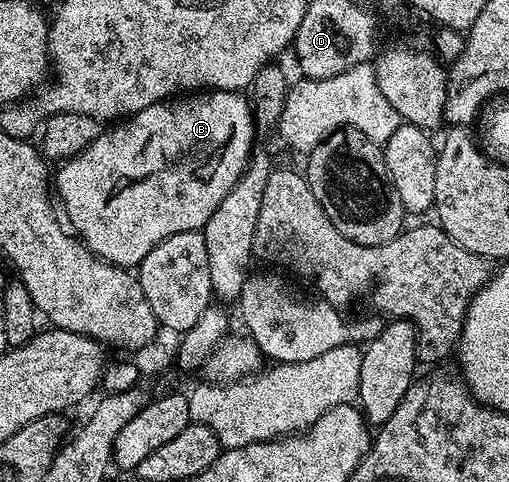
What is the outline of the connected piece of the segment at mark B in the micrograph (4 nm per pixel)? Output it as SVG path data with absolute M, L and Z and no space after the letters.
M202 90L200 93L185 93L172 101L151 105L110 127L113 127L110 131L109 128L102 130L101 135L95 137L95 141L91 141L91 145L87 145L87 149L83 149L83 153L79 153L73 159L64 160L58 166L61 168L55 171L55 195L63 208L63 215L68 226L72 228L77 238L93 252L94 256L105 260L106 263L114 263L115 266L126 269L136 268L143 261L143 257L147 257L147 253L151 253L151 249L155 249L155 245L167 241L167 237L171 237L175 233L202 230L215 209L218 209L220 202L227 197L227 193L230 193L232 187L239 181L245 167L249 164L250 156L255 151L253 109L250 100L240 91Z

